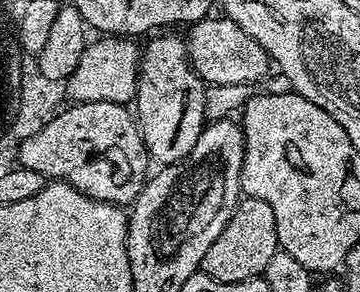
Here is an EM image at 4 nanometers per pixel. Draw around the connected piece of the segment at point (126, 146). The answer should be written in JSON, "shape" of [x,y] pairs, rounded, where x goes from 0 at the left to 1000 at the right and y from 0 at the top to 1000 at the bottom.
{"shape":[[[214,349],[189,366],[56,493],[50,565],[114,589],[125,616],[186,623],[258,685],[361,709],[414,606],[414,531],[367,380],[328,349]]]}

